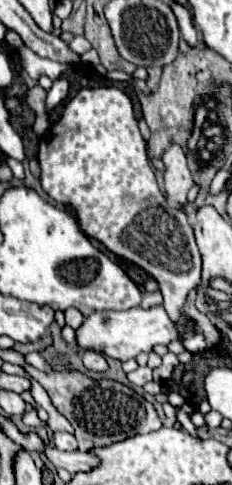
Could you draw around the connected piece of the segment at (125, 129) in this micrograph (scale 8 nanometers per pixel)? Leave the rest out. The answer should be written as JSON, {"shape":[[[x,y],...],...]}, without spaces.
{"shape":[[[114,86],[82,88],[64,106],[60,120],[50,126],[40,138],[38,162],[42,168],[42,188],[56,202],[70,204],[76,210],[80,228],[90,238],[102,242],[116,256],[138,264],[156,278],[164,296],[164,310],[172,321],[177,322],[186,316],[183,311],[186,296],[200,282],[200,252],[186,214],[178,208],[170,208],[158,188],[154,170],[146,156],[146,142],[138,130],[138,120],[134,116],[130,98]]]}

